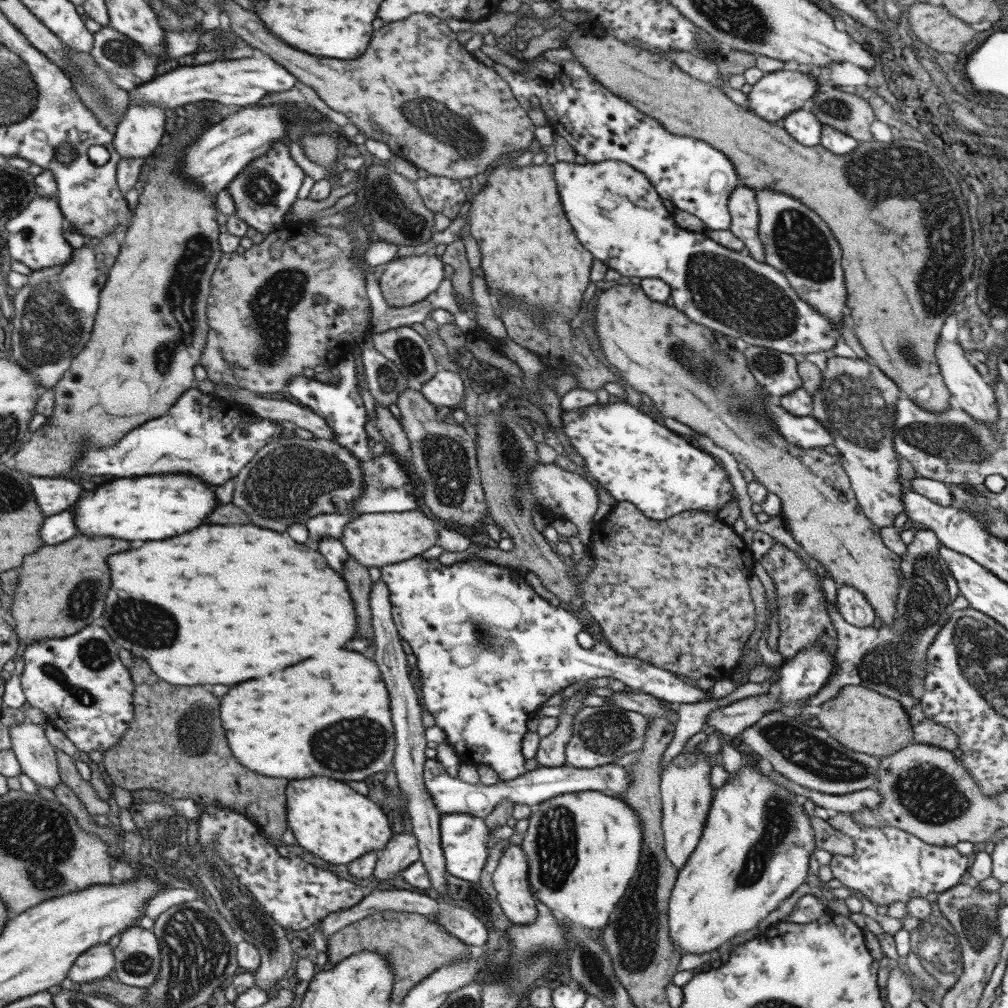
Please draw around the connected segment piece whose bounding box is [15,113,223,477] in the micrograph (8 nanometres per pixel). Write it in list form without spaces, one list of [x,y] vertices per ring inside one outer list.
[[[192,114],[190,118],[186,119],[182,127],[178,127],[176,132],[171,134],[172,144],[168,154],[164,154],[164,159],[160,164],[152,166],[148,178],[146,178],[146,186],[142,188],[142,194],[139,194],[137,204],[132,209],[132,216],[130,216],[130,225],[124,237],[124,243],[121,244],[120,252],[116,257],[116,262],[110,269],[108,279],[104,283],[104,288],[100,291],[100,302],[97,308],[97,316],[95,317],[95,324],[92,331],[90,341],[86,346],[72,359],[68,370],[62,375],[62,378],[54,386],[54,412],[48,418],[47,422],[32,432],[32,438],[26,440],[20,447],[20,450],[15,454],[15,466],[18,470],[28,472],[32,477],[60,477],[65,476],[68,470],[72,470],[72,465],[76,463],[76,459],[82,453],[82,441],[92,441],[98,447],[106,447],[118,443],[124,435],[128,434],[132,429],[139,427],[146,421],[158,418],[165,414],[184,391],[194,386],[194,366],[199,364],[202,351],[206,347],[206,335],[208,335],[209,325],[207,324],[206,307],[208,306],[208,297],[210,296],[211,280],[216,265],[222,256],[222,249],[219,245],[220,228],[216,221],[218,210],[216,209],[216,195],[212,195],[210,191],[204,188],[199,188],[192,178],[183,176],[180,171],[180,156],[182,152],[192,146],[200,134],[208,127],[200,126],[198,132],[198,124],[202,124],[202,114]]]

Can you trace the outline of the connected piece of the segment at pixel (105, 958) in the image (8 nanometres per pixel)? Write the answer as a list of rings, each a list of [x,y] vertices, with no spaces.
[[[98,943],[84,951],[69,969],[67,982],[80,984],[108,978],[114,968],[114,947]]]

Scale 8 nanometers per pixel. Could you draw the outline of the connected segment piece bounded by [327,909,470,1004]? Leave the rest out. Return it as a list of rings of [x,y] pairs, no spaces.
[[[392,909],[378,910],[362,919],[353,927],[345,926],[337,933],[327,938],[327,960],[336,965],[344,958],[364,950],[378,952],[386,956],[392,974],[394,974],[394,987],[392,987],[392,1004],[401,1004],[412,987],[428,977],[432,971],[452,961],[460,961],[470,953],[470,945],[464,944],[456,936],[448,933],[440,923],[426,915]]]

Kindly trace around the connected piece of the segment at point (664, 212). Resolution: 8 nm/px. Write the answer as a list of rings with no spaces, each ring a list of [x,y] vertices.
[[[604,160],[602,162],[587,162],[584,164],[578,164],[573,161],[552,161],[554,166],[554,181],[557,185],[557,190],[564,208],[564,212],[570,220],[570,224],[574,226],[574,232],[580,240],[580,244],[589,250],[596,260],[604,262],[609,269],[613,268],[617,270],[621,276],[638,276],[638,278],[660,278],[664,282],[667,282],[671,288],[671,296],[674,300],[674,308],[680,310],[680,312],[686,314],[691,322],[704,326],[709,330],[712,330],[716,334],[721,334],[727,338],[734,340],[736,338],[742,338],[748,345],[761,346],[762,348],[769,348],[777,350],[778,352],[796,354],[796,353],[809,353],[809,352],[827,352],[831,354],[832,350],[836,347],[837,340],[840,336],[838,330],[832,330],[832,322],[829,322],[828,318],[824,318],[820,312],[816,312],[808,302],[804,302],[802,298],[798,298],[798,294],[794,292],[794,288],[790,286],[786,276],[782,272],[778,272],[773,266],[769,264],[760,263],[754,260],[746,252],[730,250],[728,247],[724,247],[717,242],[714,242],[712,238],[708,238],[708,233],[694,233],[688,230],[684,230],[674,222],[673,214],[670,211],[671,206],[660,197],[652,187],[652,184],[648,181],[648,176],[636,168],[632,168],[630,164],[620,160]]]

